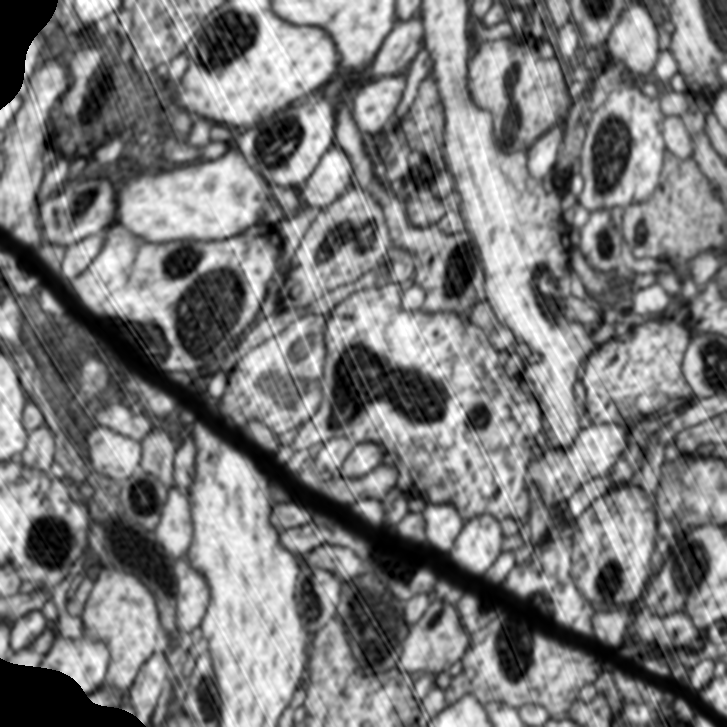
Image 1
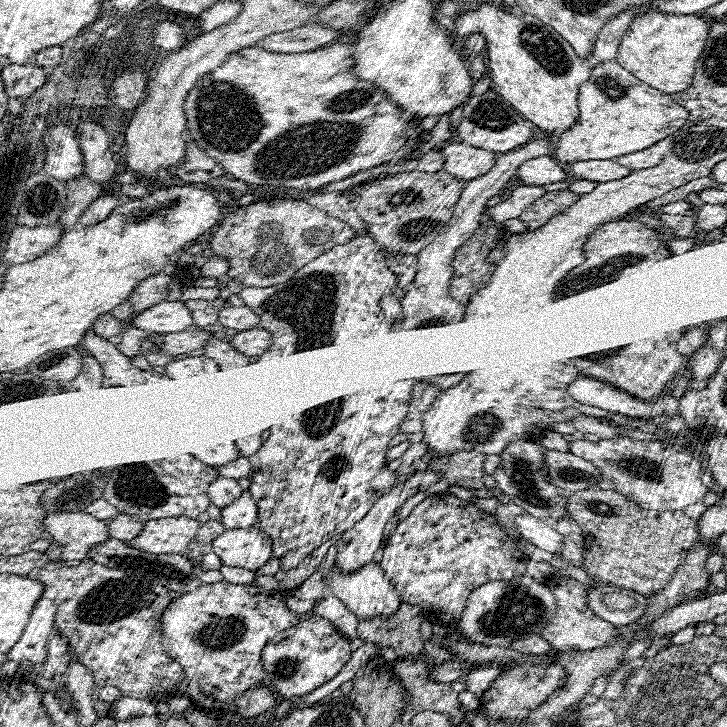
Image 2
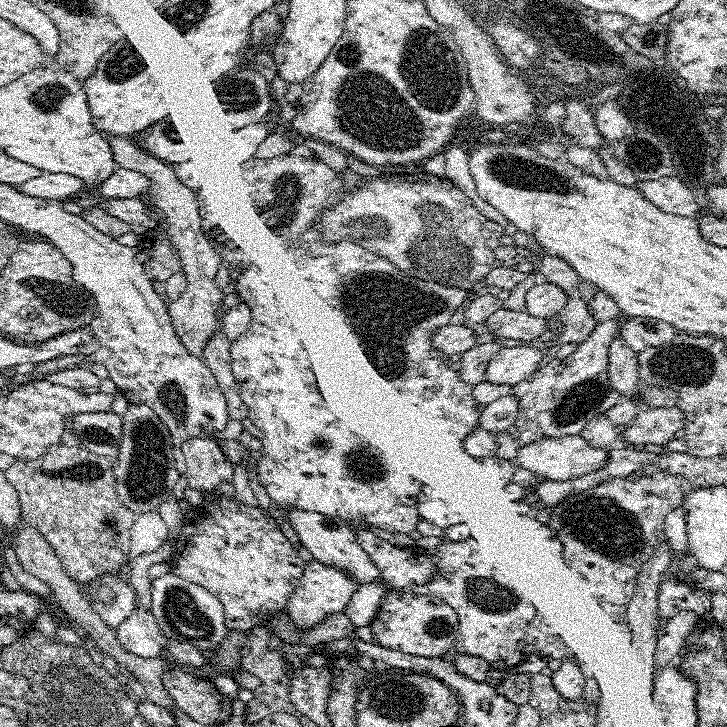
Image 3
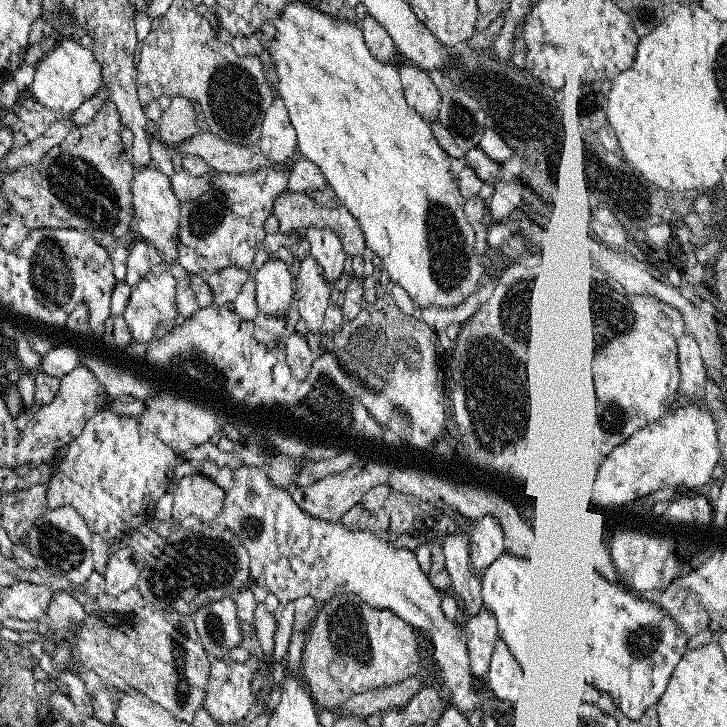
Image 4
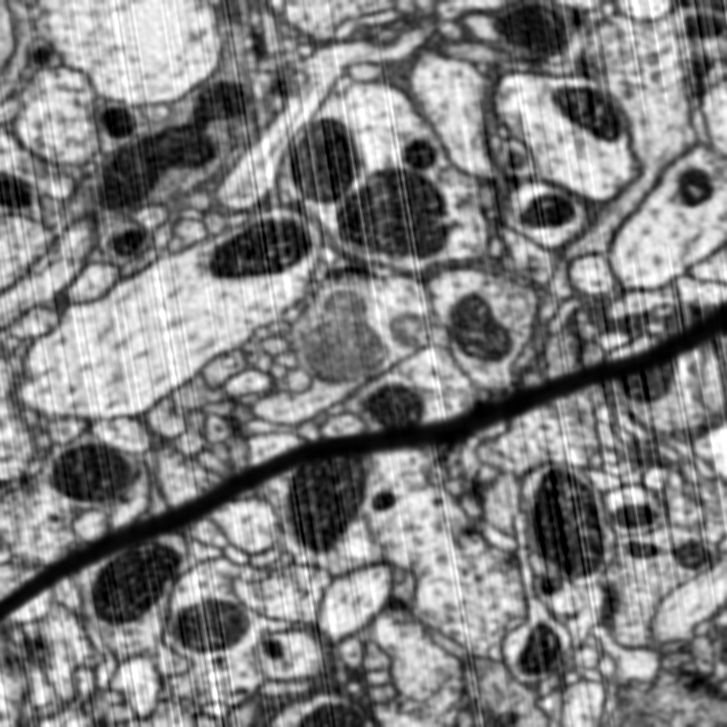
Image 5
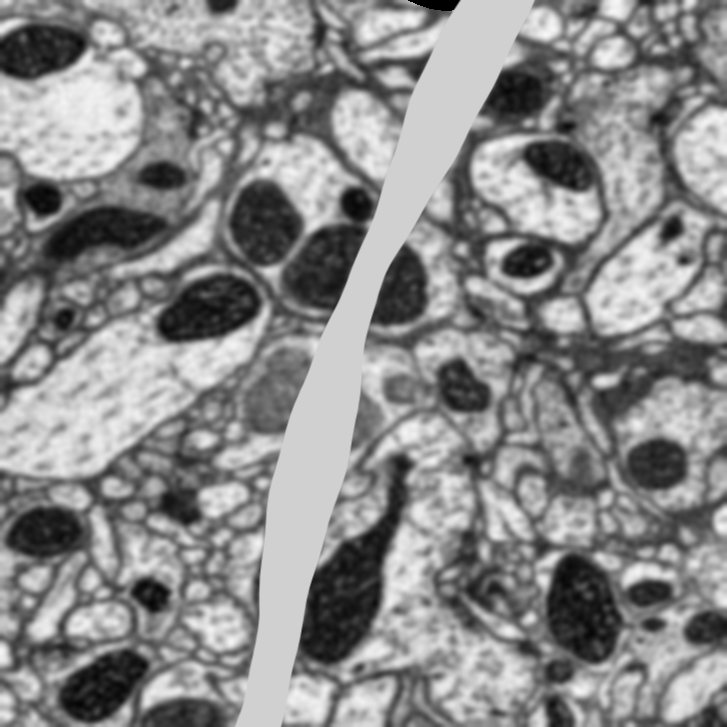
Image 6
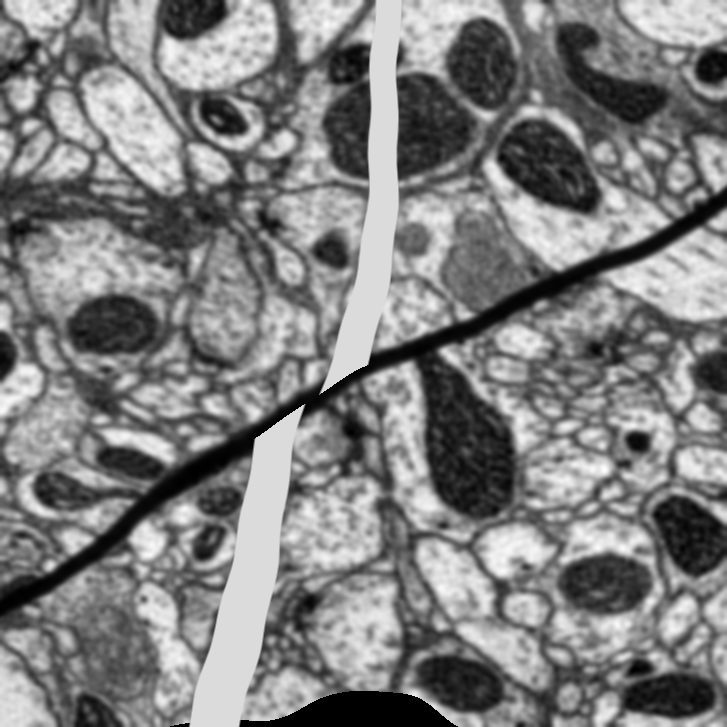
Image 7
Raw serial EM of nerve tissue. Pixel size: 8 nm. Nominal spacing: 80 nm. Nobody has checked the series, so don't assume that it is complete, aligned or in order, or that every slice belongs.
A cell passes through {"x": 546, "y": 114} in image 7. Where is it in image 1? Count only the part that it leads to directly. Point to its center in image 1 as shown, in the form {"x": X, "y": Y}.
{"x": 252, "y": 632}

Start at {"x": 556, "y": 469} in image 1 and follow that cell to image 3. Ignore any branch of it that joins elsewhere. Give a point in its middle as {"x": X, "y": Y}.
{"x": 326, "y": 588}

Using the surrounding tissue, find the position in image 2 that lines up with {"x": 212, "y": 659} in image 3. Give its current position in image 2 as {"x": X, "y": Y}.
{"x": 493, "y": 648}

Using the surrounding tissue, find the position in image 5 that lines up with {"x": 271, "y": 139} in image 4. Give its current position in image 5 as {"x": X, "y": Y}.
{"x": 128, "y": 441}

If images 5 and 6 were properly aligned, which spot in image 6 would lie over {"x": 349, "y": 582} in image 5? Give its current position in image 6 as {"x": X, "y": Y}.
{"x": 364, "y": 684}

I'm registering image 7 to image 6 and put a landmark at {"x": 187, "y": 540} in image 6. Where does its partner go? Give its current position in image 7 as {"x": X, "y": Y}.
{"x": 583, "y": 386}

